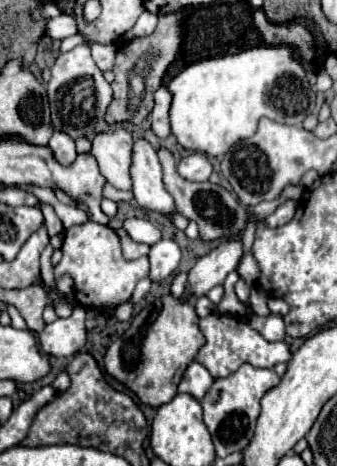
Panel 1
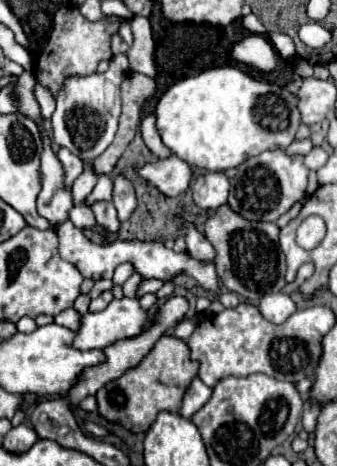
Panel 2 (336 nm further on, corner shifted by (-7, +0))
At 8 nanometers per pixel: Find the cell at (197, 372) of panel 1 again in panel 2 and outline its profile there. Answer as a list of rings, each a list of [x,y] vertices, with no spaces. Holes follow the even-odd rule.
[[[194,378],[184,394],[180,416],[192,418],[210,400],[210,396],[212,396],[212,388],[208,388],[200,378]]]

